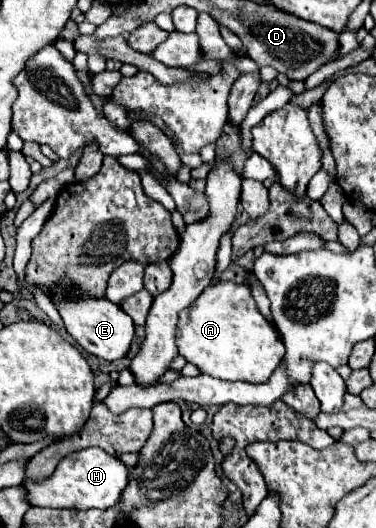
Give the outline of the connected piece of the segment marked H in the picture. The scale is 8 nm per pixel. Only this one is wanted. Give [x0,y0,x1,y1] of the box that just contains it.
[21,448,129,510]

